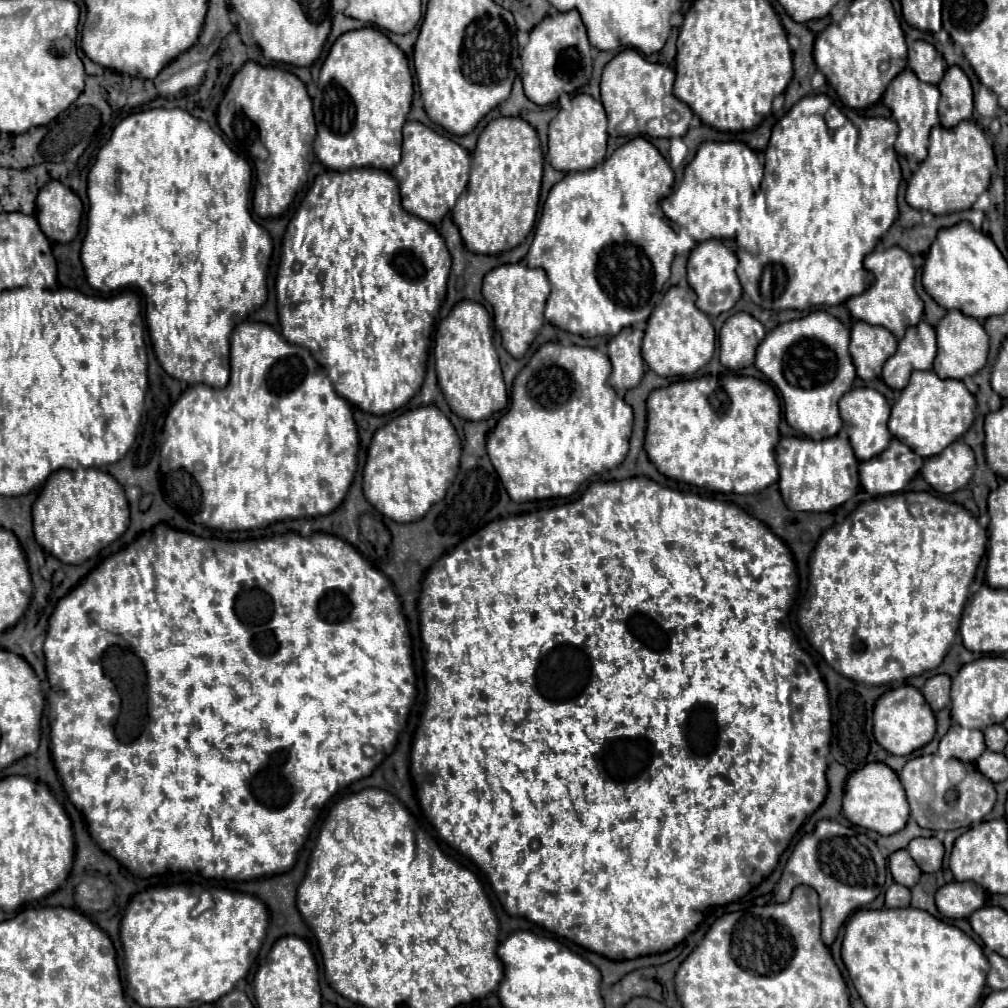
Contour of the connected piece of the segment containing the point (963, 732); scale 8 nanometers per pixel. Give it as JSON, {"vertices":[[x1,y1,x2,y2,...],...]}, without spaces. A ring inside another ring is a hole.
{"vertices":[[953,723,945,737,939,743,939,755,955,757,961,761,977,761,977,757,985,751,983,733,979,729,967,729]]}

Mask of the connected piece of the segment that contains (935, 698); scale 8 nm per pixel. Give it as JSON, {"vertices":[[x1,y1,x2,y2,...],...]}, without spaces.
{"vertices":[[933,675,931,679,927,679,925,687,921,689,923,697,927,699,927,703,931,705,933,711,939,711,943,707,949,705,951,701,951,677,949,675]]}

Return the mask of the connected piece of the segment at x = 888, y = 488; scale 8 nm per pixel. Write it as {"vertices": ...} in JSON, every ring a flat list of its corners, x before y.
{"vertices":[[891,439,889,447,859,465,861,485,869,495,887,495,901,491,911,477,921,469,923,459,915,455,899,439]]}

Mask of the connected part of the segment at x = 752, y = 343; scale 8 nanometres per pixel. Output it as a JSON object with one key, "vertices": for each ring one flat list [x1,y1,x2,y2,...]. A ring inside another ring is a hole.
{"vertices":[[739,311,731,315,721,331,719,331,719,343,721,343,721,363,727,369,741,369,753,363,757,345,765,337,765,327,749,313]]}

